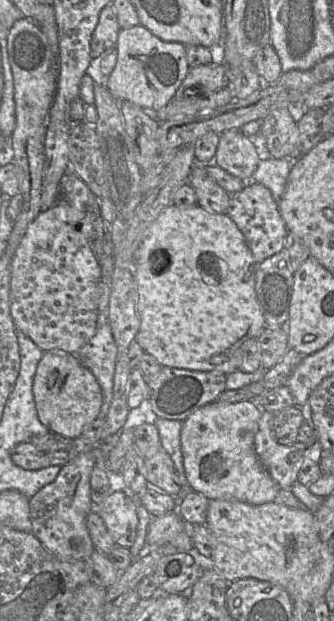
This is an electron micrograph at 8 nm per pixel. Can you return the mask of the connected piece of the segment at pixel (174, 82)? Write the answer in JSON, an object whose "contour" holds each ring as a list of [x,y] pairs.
{"contour":[[[140,24],[120,30],[116,49],[117,62],[106,81],[108,91],[117,101],[132,102],[152,114],[175,98],[190,70],[184,44],[164,41]]]}

